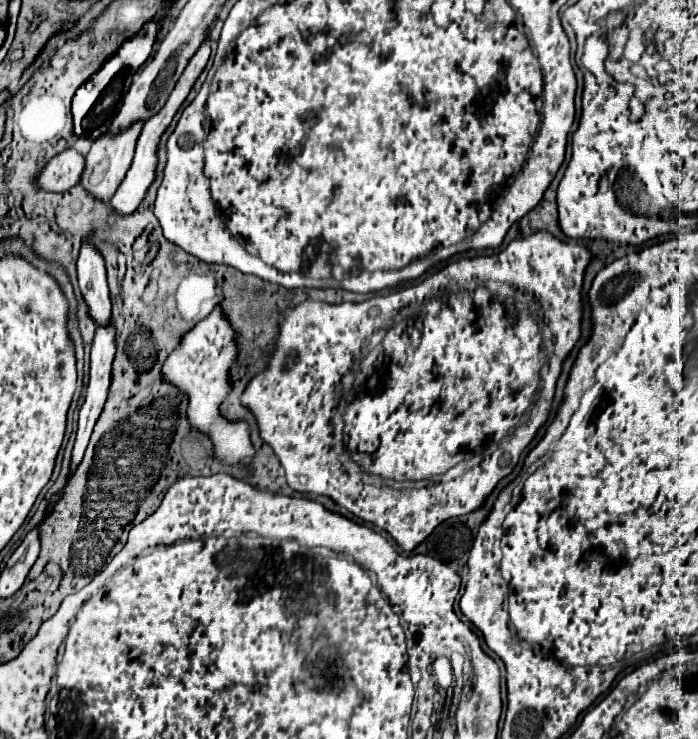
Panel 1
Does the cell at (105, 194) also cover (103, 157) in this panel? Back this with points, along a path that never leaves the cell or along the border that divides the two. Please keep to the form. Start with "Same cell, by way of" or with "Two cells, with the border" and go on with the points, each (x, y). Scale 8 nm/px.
Same cell, by way of (93, 188), (101, 168)

